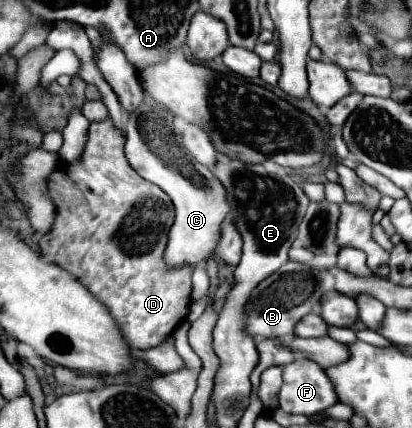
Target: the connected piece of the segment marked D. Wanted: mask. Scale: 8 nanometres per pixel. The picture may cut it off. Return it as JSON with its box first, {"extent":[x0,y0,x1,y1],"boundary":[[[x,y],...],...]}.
{"extent":[38,119,194,349],"boundary":[[[110,119],[92,123],[88,143],[78,163],[62,163],[48,179],[48,195],[56,205],[56,217],[48,235],[38,239],[38,247],[46,261],[70,271],[116,319],[116,325],[130,347],[152,349],[186,319],[190,309],[192,271],[194,267],[168,267],[164,263],[164,249],[168,231],[174,223],[174,207],[168,195],[154,183],[148,183],[128,167],[124,155],[124,133],[112,127]]]}

